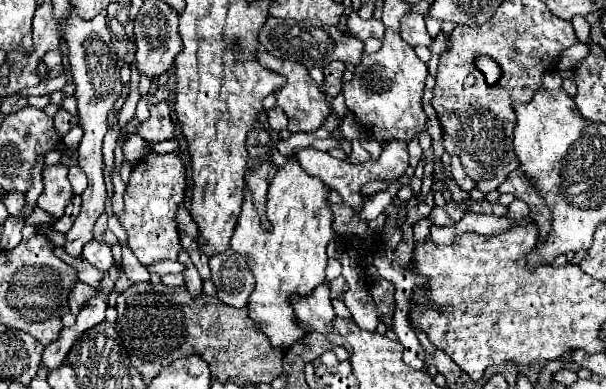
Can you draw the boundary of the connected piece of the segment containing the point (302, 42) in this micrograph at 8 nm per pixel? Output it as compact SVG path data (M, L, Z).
M267 18L261 32L259 32L259 42L261 42L263 50L273 54L275 58L299 62L305 68L311 68L311 66L325 68L333 60L339 60L345 64L357 64L361 60L361 54L363 54L363 42L361 40L343 36L335 26L319 24L319 20L295 22L295 20Z

